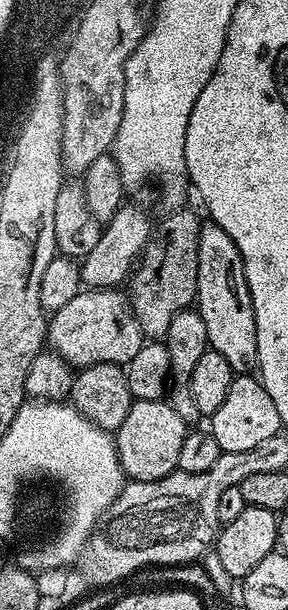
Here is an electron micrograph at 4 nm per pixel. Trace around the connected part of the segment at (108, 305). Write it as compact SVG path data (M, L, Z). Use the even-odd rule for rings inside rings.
M85 288L47 320L48 347L78 369L89 364L127 365L146 343L128 295L117 288Z

